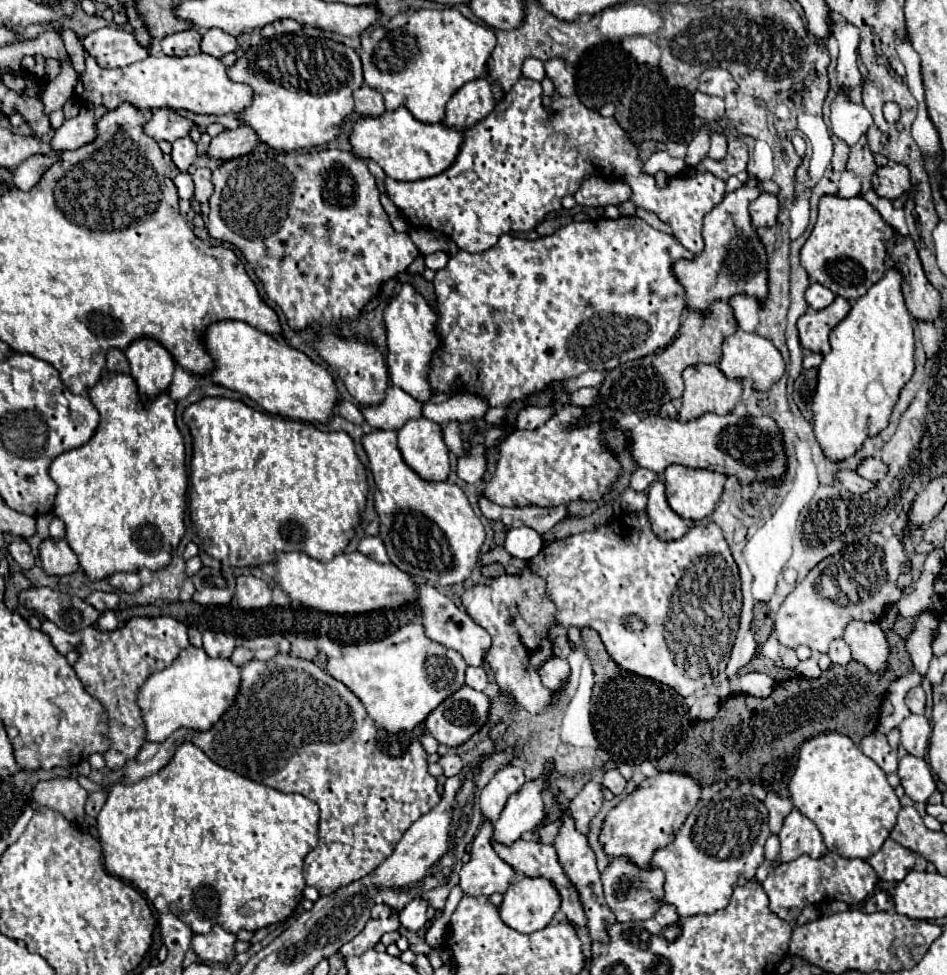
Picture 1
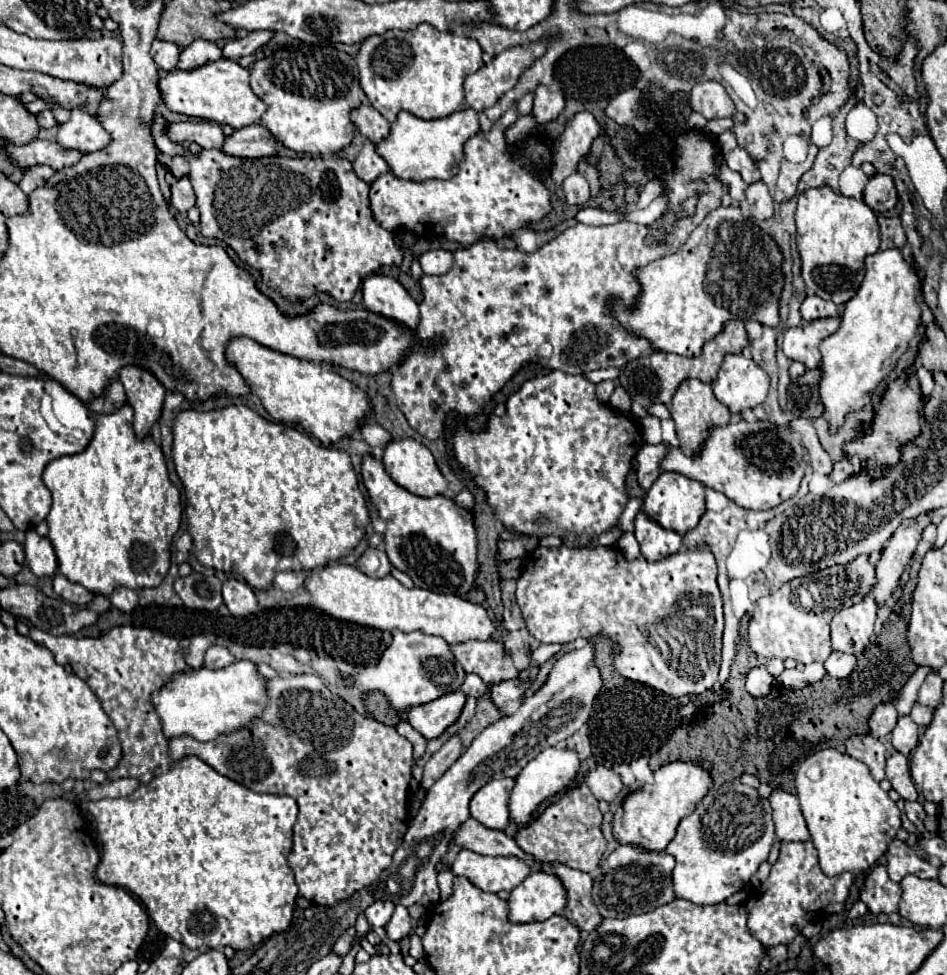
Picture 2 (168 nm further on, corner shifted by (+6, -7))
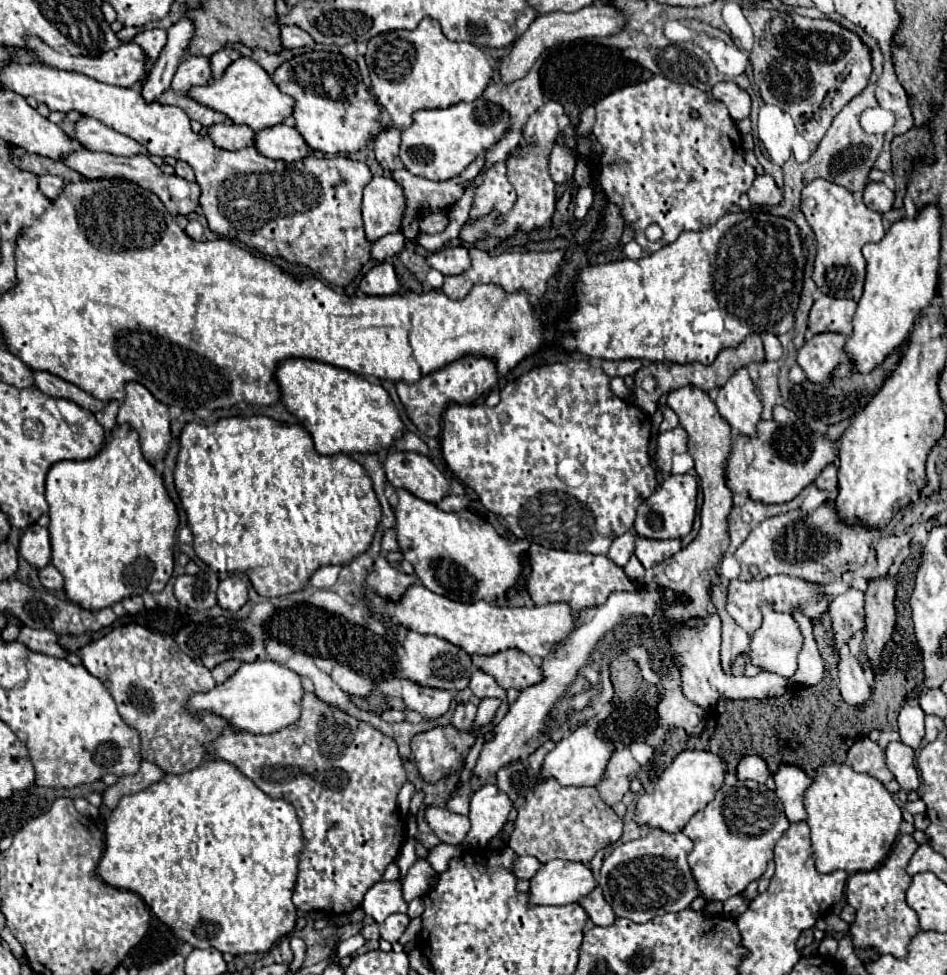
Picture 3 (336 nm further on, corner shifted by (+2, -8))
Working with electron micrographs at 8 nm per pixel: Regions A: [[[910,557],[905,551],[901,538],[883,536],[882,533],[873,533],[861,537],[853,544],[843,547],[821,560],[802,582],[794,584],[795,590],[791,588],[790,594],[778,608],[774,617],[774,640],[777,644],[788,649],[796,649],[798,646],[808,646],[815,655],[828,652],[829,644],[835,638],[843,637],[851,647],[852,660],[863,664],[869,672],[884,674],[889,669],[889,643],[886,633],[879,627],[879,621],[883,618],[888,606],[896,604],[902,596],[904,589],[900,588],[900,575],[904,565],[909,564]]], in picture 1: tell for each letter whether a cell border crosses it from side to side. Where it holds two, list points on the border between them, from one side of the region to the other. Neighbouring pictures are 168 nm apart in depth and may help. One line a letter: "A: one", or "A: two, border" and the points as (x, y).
A: two, border (877, 623), (852, 620), (844, 628), (842, 636)

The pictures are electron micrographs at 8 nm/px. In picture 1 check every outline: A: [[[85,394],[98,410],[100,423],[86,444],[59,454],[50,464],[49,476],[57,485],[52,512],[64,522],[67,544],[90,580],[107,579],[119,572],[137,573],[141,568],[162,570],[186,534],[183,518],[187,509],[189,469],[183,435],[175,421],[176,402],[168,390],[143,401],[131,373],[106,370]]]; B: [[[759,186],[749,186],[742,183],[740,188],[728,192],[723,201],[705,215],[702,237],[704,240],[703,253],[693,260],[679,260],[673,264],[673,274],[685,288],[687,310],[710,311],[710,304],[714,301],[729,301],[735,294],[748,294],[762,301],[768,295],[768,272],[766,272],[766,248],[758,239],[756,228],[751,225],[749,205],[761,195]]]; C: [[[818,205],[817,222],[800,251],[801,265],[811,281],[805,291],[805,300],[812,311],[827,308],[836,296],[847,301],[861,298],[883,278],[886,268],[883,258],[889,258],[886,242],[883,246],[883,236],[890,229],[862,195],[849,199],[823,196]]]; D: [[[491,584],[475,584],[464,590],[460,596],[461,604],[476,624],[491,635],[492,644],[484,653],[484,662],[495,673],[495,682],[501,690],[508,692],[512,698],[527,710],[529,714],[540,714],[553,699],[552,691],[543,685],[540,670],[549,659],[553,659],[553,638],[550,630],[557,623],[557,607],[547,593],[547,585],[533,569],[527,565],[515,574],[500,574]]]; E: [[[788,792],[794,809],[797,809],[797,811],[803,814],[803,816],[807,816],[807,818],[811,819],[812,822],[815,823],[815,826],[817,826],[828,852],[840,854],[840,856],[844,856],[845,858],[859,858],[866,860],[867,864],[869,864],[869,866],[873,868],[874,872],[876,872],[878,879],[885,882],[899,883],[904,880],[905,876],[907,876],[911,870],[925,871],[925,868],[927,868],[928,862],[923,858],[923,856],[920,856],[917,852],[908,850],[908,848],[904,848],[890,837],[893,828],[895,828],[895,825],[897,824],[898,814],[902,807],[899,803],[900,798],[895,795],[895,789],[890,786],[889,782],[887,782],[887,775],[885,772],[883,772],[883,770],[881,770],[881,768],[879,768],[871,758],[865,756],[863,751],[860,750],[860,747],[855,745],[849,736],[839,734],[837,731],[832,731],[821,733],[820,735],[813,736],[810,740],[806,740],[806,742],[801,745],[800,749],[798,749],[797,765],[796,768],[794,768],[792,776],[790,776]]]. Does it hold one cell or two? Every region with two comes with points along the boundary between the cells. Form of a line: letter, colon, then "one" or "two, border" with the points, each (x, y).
A: one
B: one
C: two, border (811, 282), (814, 280), (828, 287), (836, 295)
D: one
E: two, border (889, 836), (882, 846), (866, 861)

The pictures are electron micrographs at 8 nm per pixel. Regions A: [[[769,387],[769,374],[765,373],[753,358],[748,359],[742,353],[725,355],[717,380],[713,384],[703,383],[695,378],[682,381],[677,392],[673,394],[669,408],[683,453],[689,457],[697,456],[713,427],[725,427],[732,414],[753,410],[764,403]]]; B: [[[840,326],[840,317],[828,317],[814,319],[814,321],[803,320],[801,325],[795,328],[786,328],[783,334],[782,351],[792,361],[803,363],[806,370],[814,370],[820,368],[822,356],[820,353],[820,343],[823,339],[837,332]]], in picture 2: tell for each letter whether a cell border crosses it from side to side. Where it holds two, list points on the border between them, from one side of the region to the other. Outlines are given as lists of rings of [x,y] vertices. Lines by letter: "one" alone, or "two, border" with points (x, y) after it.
A: two, border (712, 384), (712, 393), (731, 414)
B: one

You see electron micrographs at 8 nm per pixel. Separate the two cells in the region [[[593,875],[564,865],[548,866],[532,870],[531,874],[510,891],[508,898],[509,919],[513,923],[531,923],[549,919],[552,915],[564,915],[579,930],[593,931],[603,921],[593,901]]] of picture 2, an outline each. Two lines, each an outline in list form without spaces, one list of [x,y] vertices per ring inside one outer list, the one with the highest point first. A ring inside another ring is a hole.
[[[564,865],[548,866],[547,871],[558,875],[567,890],[567,906],[564,917],[579,930],[593,931],[603,921],[593,901],[593,875]]]
[[[547,869],[531,874],[510,891],[509,919],[513,923],[531,923],[566,914],[567,890],[558,875]]]

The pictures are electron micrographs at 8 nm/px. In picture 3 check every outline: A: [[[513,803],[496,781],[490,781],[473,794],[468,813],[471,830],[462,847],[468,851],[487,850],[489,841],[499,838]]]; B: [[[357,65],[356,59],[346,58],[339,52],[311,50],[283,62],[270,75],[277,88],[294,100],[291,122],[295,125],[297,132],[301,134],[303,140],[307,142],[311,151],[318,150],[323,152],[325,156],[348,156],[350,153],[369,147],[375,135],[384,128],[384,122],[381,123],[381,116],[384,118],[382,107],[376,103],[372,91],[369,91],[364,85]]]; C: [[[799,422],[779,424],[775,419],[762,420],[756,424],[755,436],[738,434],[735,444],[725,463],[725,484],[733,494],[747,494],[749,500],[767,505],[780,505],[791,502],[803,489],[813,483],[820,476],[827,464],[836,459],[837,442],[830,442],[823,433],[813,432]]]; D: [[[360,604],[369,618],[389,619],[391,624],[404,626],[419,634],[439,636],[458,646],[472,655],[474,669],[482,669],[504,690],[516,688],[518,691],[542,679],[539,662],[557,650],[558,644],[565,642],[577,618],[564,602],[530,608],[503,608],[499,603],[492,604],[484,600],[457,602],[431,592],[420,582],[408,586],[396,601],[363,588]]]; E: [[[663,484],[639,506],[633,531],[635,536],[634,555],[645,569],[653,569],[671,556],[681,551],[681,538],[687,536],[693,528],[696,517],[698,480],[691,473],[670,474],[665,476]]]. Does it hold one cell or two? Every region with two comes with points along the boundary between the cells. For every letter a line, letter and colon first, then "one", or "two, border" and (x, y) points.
A: one
B: one
C: one
D: two, border (472, 655), (494, 654), (508, 647), (516, 647), (538, 662)
E: two, border (635, 533), (649, 538), (679, 539)

